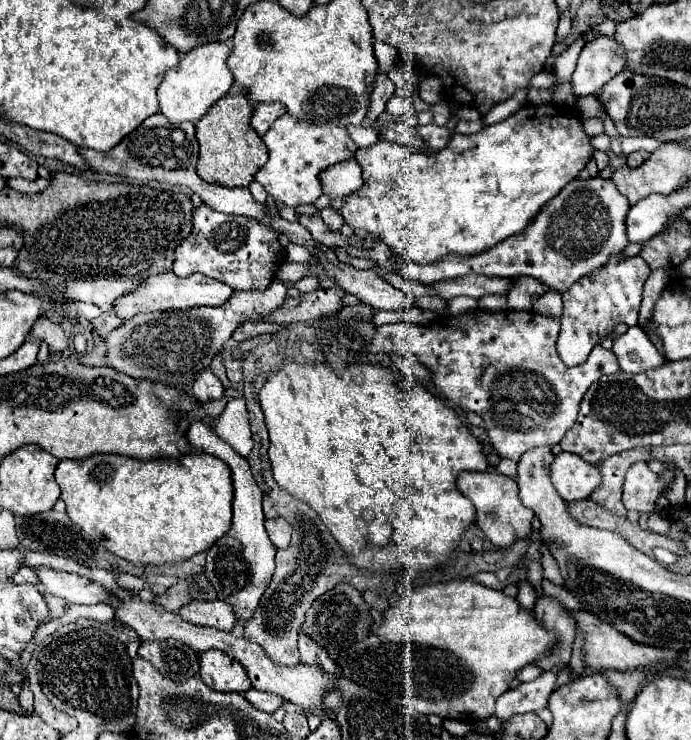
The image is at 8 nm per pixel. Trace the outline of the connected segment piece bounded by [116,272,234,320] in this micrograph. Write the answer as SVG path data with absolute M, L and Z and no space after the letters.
M156 274L148 280L144 280L144 284L140 288L136 288L132 294L120 298L116 302L118 306L118 316L124 320L130 320L132 316L140 314L140 312L164 312L164 310L184 310L184 308L196 308L196 306L222 306L230 296L232 296L232 288L224 282L216 282L204 274L192 274L186 278L180 278L176 274Z

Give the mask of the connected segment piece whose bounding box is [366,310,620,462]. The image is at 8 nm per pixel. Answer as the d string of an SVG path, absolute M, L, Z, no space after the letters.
M474 310L458 318L446 316L444 322L432 322L428 326L408 324L408 322L378 326L374 340L366 350L370 353L416 356L430 370L430 378L434 386L448 400L452 400L464 410L472 410L478 416L482 416L484 428L490 436L494 450L502 458L510 458L518 462L520 456L528 452L528 448L558 444L576 422L580 400L584 392L590 388L590 384L604 374L614 374L620 370L616 354L612 350L606 350L604 346L596 346L584 364L576 368L568 368L556 352L558 330L560 330L558 320L536 312Z

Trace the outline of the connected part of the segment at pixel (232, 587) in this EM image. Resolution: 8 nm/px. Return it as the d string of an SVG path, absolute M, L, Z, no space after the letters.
M194 422L188 428L188 442L192 448L202 450L206 454L212 454L220 460L224 460L232 470L232 482L234 482L234 500L232 500L232 526L230 530L206 552L206 568L204 574L208 582L212 582L218 600L228 602L236 616L238 624L242 626L246 620L252 618L254 608L258 606L260 596L268 588L268 582L274 572L274 554L276 548L270 542L266 528L264 528L264 514L262 514L262 490L258 488L254 476L250 474L250 464L246 458L236 454L230 444L220 440L214 430L206 422Z

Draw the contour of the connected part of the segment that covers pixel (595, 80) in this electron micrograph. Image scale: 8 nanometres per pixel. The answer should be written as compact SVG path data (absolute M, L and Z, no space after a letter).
M598 36L588 42L578 58L578 66L572 76L574 94L588 96L600 92L608 80L626 68L626 50L614 36Z

